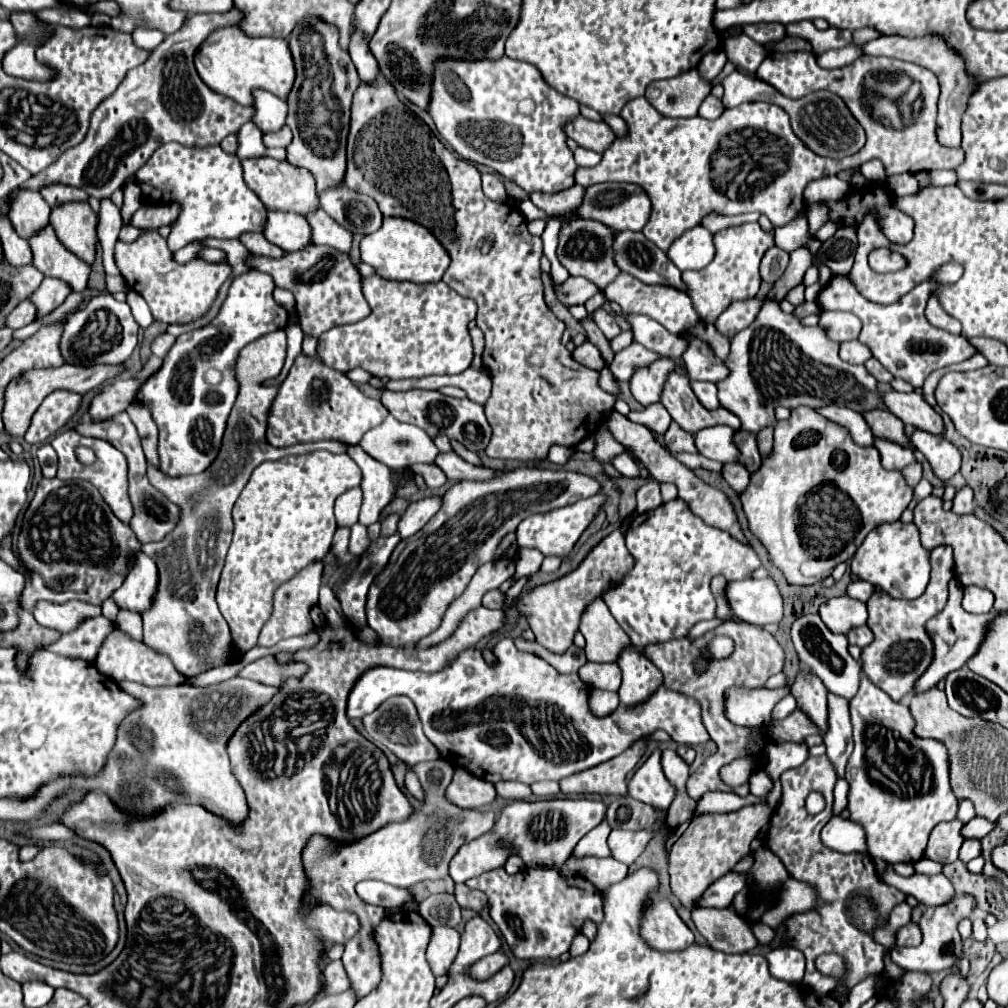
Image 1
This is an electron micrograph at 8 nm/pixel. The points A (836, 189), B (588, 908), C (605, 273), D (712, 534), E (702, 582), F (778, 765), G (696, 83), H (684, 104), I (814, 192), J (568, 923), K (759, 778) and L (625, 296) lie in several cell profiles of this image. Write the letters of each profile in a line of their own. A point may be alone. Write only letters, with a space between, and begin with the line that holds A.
A I
B J
C
D E
F
G H
K
L

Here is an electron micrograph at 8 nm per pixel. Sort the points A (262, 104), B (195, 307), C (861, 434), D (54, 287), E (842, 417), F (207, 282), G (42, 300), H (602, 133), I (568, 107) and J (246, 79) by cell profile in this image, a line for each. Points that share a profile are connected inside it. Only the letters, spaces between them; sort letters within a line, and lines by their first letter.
A
B F
C E
D G
H
I
J

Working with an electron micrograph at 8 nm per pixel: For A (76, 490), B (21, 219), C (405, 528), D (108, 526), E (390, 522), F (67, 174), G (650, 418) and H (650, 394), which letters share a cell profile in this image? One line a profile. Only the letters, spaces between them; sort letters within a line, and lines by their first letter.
A D
B
C
E
F
G
H

